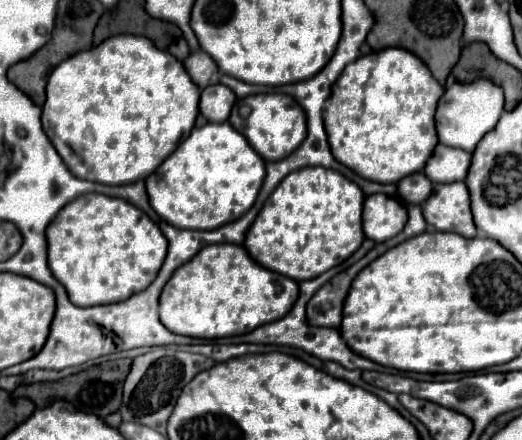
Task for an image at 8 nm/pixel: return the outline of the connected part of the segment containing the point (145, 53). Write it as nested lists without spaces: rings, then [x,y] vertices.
[[[119,34],[91,50],[69,56],[51,72],[41,122],[51,144],[77,178],[113,186],[131,184],[151,176],[191,134],[199,116],[199,92],[173,54],[155,48],[145,36]]]

